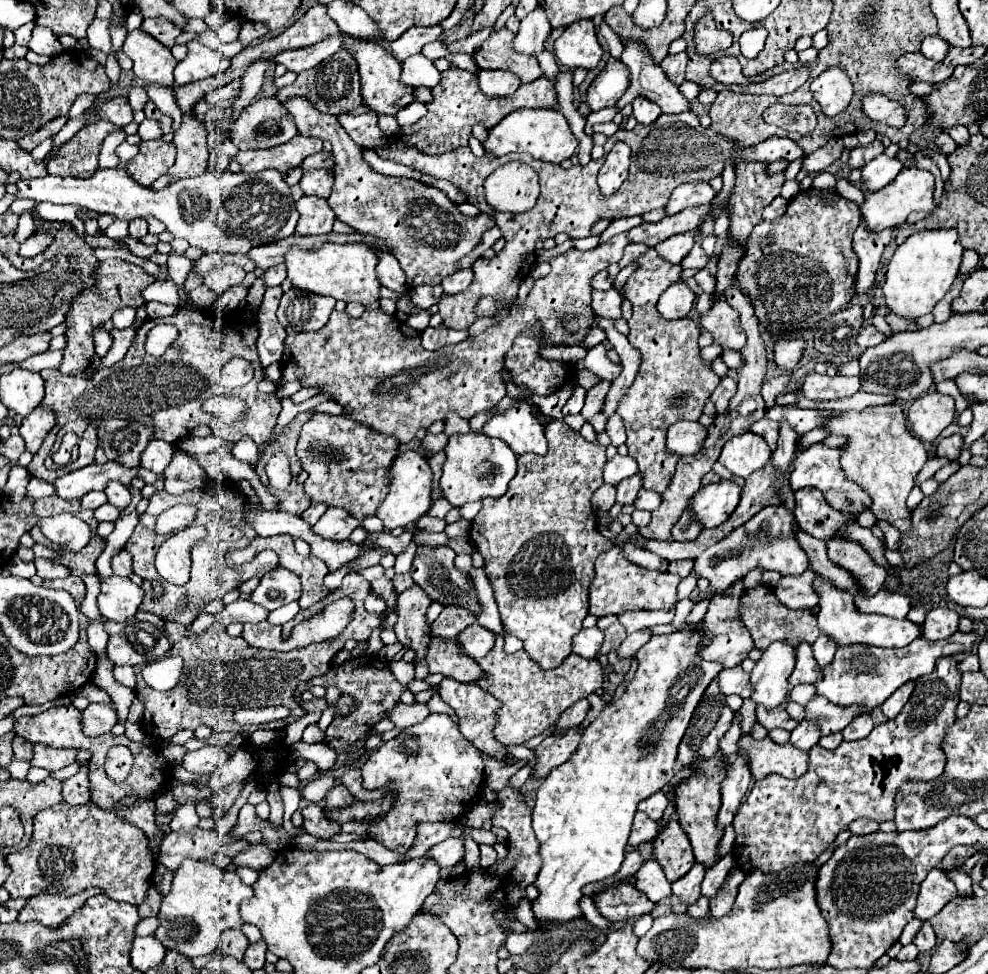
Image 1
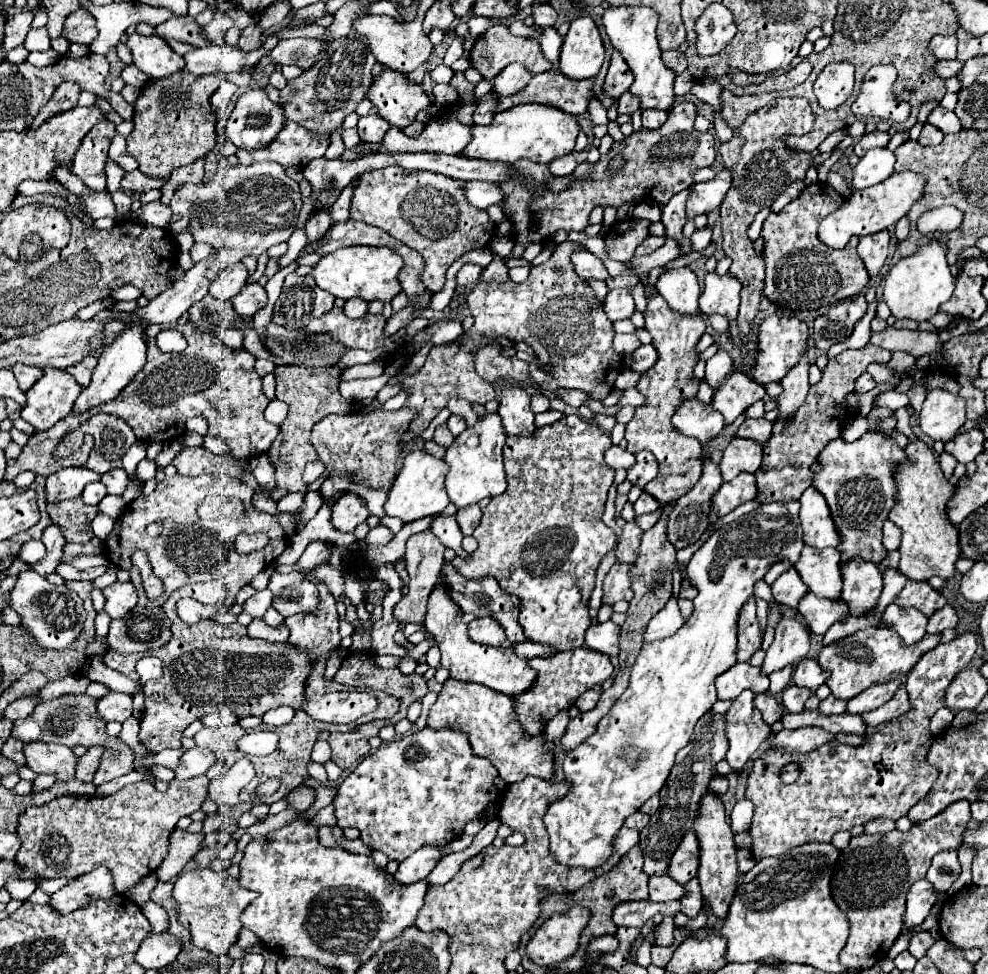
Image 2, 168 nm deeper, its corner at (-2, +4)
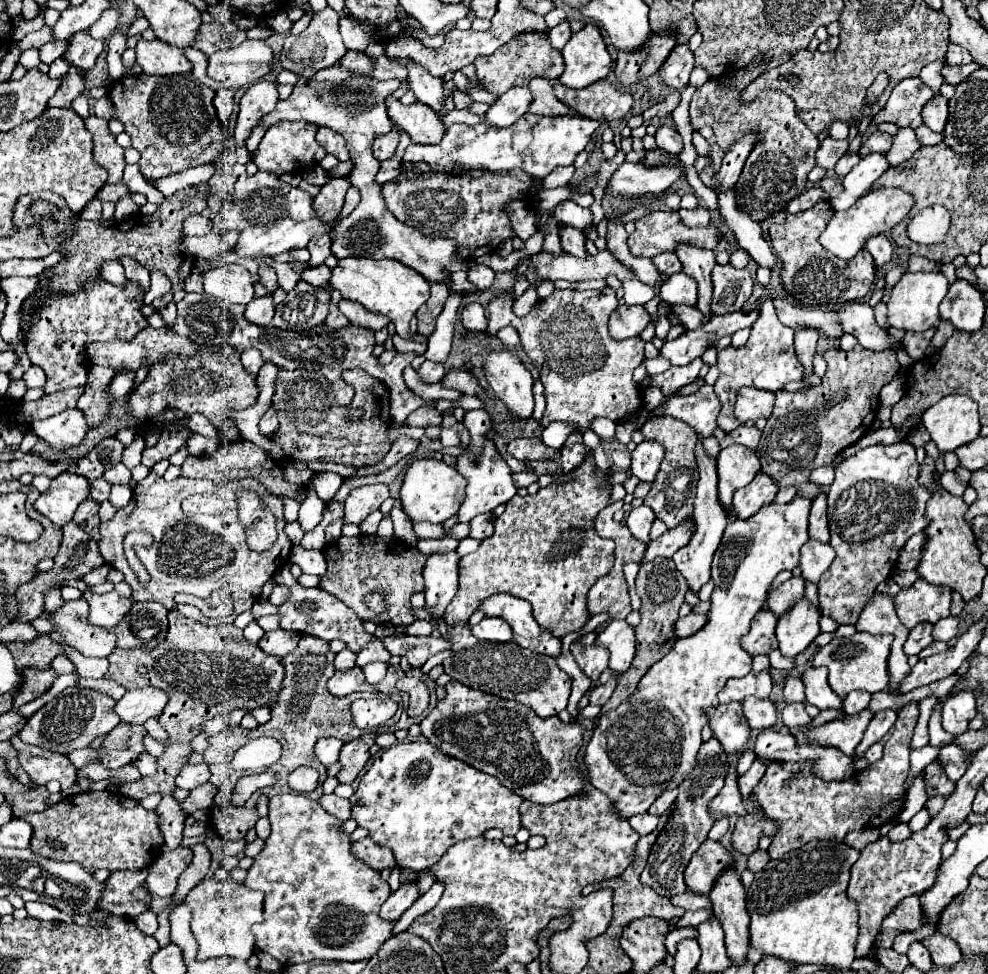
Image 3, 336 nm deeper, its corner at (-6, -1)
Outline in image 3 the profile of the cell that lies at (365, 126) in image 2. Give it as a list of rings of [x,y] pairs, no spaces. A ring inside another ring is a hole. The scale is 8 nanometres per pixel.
[[[393,127],[393,129],[391,129],[389,133],[385,133],[385,135],[377,135],[375,141],[373,141],[373,155],[375,155],[379,161],[385,161],[385,159],[393,157],[393,153],[395,153],[395,149],[397,149],[397,145],[399,145],[399,137],[401,137],[401,133],[399,133],[397,127]]]

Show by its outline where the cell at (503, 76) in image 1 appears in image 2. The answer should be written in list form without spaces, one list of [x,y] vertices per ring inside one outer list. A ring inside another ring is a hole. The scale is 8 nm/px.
[[[519,62],[509,64],[507,68],[503,68],[497,76],[495,76],[495,84],[493,88],[501,94],[501,96],[511,96],[517,94],[519,90],[523,90],[523,86],[527,86],[527,82],[533,78],[531,72],[527,72],[527,68],[523,68]]]

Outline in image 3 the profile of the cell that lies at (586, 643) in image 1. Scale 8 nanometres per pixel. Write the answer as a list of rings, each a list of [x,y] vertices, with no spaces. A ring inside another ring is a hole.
[[[611,621],[609,627],[597,635],[595,645],[607,647],[611,653],[609,669],[623,673],[623,671],[627,671],[627,667],[631,665],[631,659],[635,655],[633,627],[627,625],[625,621]]]

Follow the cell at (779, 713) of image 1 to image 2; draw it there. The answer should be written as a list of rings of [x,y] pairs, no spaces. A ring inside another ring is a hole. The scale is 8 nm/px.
[[[769,692],[757,694],[757,696],[755,696],[755,706],[759,708],[759,712],[763,714],[763,720],[765,720],[769,726],[775,724],[777,720],[781,720],[781,716],[783,716],[783,706],[781,706]]]

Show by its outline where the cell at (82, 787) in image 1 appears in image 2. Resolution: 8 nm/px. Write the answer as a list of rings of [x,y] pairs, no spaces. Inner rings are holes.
[[[105,746],[87,748],[87,752],[81,758],[77,758],[77,774],[75,774],[75,778],[81,780],[81,782],[91,782],[97,768],[99,768],[103,752],[105,752]]]

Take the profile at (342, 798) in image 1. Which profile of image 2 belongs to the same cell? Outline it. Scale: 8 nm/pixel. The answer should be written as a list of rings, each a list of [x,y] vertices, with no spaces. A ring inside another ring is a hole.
[[[427,726],[421,732],[383,744],[369,754],[337,788],[337,798],[333,802],[335,816],[341,828],[357,828],[367,846],[385,852],[389,860],[403,862],[423,846],[447,844],[455,840],[463,834],[469,820],[489,814],[491,806],[499,806],[505,798],[505,790],[493,782],[497,776],[499,772],[487,758],[473,754],[467,734],[455,730],[433,730]]]

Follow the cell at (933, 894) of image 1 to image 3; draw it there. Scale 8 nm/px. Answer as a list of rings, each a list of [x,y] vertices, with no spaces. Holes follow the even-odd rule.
[[[911,895],[911,897],[903,899],[903,903],[899,903],[899,907],[895,907],[895,911],[891,911],[891,915],[887,915],[887,919],[883,921],[883,927],[895,929],[895,931],[919,929],[923,925],[923,919],[925,919],[919,897],[921,895]]]

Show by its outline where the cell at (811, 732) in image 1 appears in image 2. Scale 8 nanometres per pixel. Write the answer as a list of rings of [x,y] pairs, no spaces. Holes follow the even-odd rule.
[[[833,694],[819,704],[819,712],[823,712],[823,714],[843,714],[845,708],[847,708],[847,700],[835,698]]]

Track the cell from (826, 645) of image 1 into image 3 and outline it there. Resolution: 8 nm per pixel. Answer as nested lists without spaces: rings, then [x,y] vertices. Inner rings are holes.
[[[821,493],[813,499],[809,511],[809,537],[821,543],[829,543],[829,523],[827,523],[827,497]]]

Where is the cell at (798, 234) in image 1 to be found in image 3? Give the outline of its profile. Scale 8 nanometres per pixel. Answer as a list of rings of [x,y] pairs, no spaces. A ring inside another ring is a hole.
[[[819,201],[807,211],[787,215],[787,223],[771,225],[769,239],[771,249],[781,261],[781,285],[799,305],[827,307],[835,303],[845,303],[853,299],[863,299],[875,279],[875,265],[871,255],[863,249],[853,259],[843,261],[819,245],[819,235],[827,227],[829,219],[835,215],[829,201]]]

